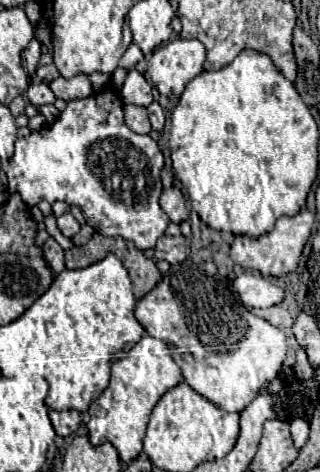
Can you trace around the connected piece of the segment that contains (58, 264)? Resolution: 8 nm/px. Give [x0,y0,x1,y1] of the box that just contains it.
[44,238,64,274]

